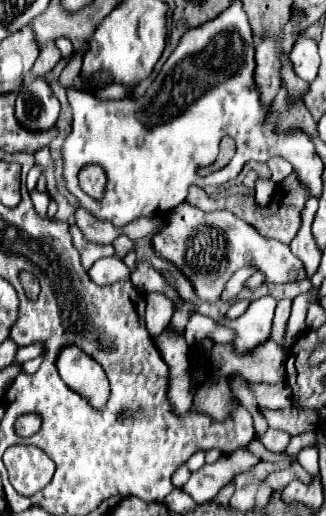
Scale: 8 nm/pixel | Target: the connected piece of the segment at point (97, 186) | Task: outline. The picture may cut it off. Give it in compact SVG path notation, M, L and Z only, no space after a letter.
M86 164L78 172L80 188L92 196L92 198L102 198L104 196L104 186L106 186L106 174L102 166L96 164Z

